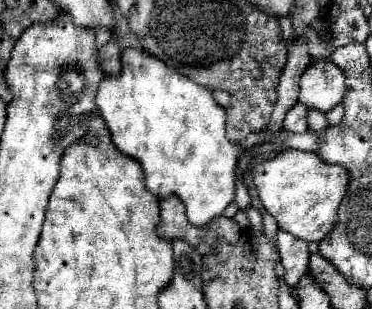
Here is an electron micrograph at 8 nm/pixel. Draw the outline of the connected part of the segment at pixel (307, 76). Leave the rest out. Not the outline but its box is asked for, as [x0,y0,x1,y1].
[298,61,346,113]

